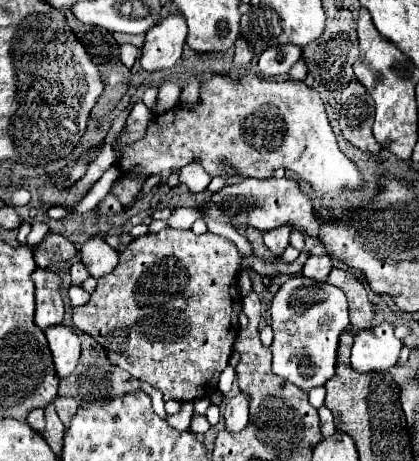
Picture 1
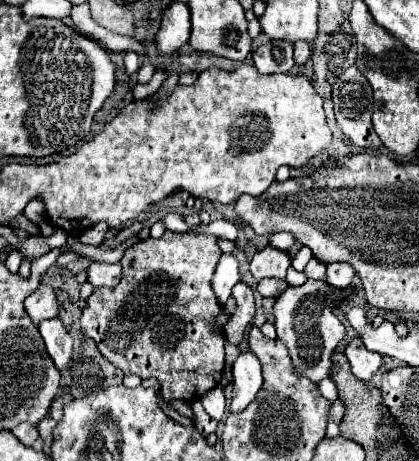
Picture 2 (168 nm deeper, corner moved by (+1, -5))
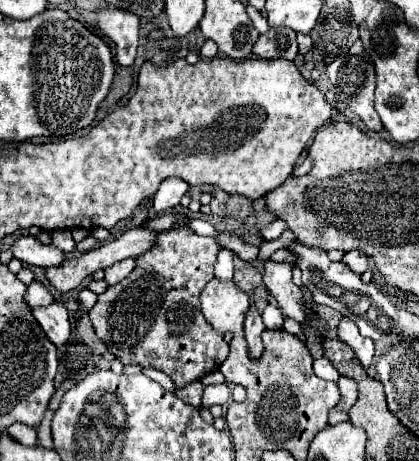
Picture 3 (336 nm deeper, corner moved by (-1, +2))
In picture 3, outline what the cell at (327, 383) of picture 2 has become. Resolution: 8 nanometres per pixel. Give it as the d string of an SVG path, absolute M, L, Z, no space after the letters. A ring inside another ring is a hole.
M325 356L321 358L315 358L313 360L313 368L315 368L315 374L323 380L331 380L331 382L337 382L339 380L339 372L329 364L329 360Z

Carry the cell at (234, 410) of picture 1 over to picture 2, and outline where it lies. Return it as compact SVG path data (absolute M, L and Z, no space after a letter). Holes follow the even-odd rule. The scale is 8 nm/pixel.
M241 349L241 355L233 363L233 399L229 409L233 413L243 411L257 395L263 383L261 363L249 349Z

